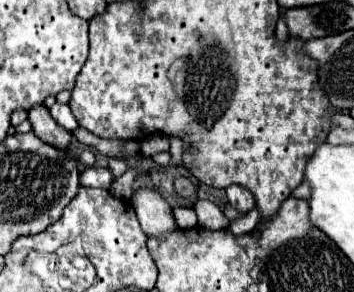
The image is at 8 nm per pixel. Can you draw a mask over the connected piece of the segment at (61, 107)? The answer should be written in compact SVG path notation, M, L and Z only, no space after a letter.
M54 103L50 107L50 113L56 119L56 123L60 123L64 129L74 131L78 127L78 123L76 123L76 119L74 119L74 115L72 115L72 111L70 111L70 107L66 103Z

